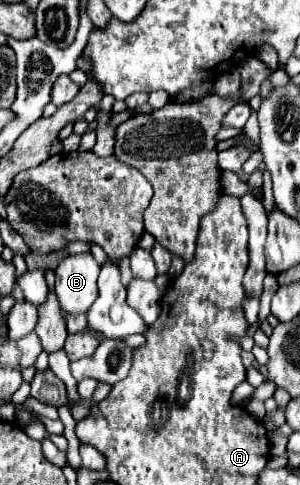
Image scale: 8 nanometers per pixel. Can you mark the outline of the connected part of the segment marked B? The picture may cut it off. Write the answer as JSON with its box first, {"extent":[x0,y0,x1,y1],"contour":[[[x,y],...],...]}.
{"extent":[55,253,99,313],"contour":[[[91,253],[67,255],[55,269],[55,293],[65,313],[85,313],[97,299],[99,263]]]}

